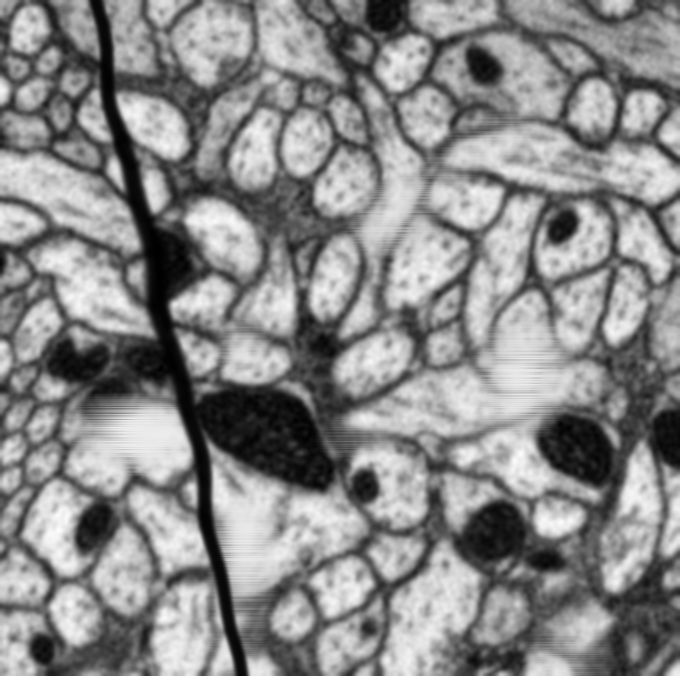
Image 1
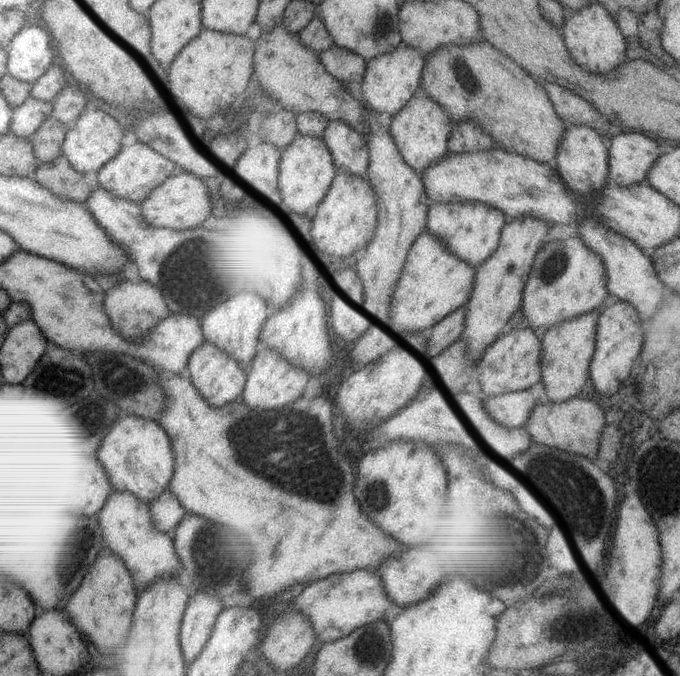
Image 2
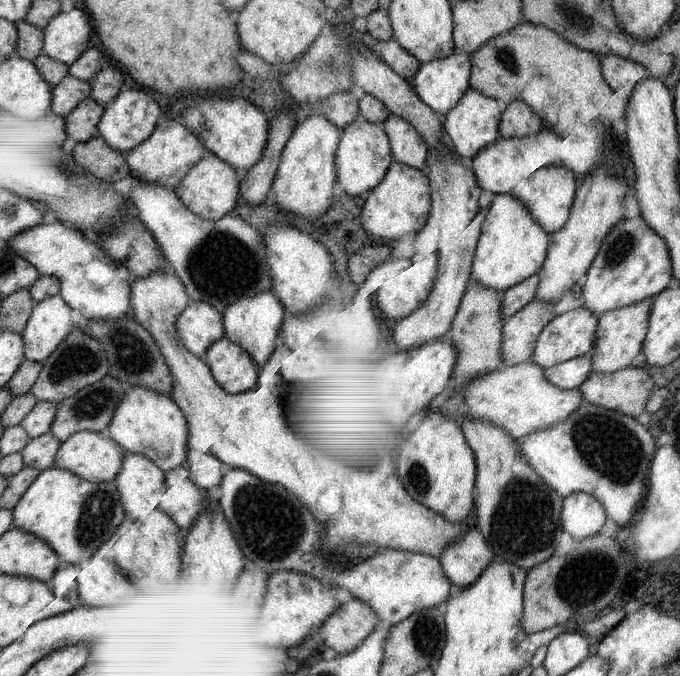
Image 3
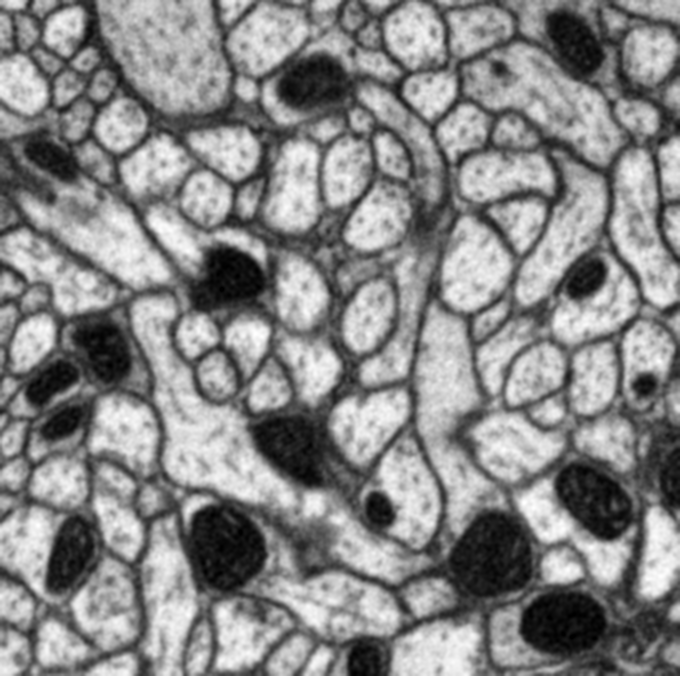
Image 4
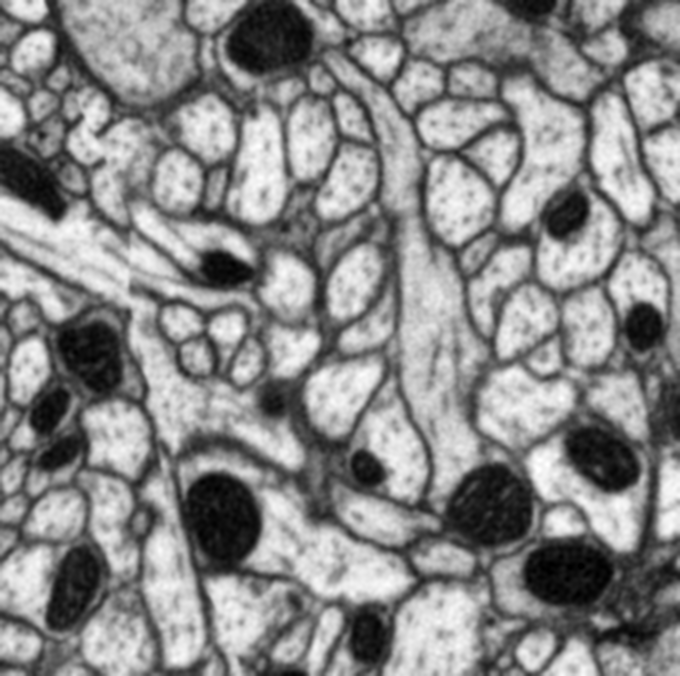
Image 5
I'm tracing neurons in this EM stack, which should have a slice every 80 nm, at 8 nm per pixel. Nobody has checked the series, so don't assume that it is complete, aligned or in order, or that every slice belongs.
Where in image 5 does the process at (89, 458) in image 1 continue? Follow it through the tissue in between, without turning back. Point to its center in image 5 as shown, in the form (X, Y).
(61, 514)

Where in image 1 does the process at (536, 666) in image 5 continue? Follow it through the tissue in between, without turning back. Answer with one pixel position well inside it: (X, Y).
(538, 671)

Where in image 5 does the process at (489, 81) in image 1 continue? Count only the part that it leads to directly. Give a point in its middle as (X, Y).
(468, 27)

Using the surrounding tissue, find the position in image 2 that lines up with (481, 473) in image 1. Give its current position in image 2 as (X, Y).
(494, 487)

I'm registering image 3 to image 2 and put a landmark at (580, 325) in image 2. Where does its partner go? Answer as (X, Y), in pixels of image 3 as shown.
(639, 303)

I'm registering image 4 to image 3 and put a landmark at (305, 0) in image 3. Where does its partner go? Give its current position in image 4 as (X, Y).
(292, 18)

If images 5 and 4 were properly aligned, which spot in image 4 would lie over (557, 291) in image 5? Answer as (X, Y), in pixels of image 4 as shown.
(568, 354)

